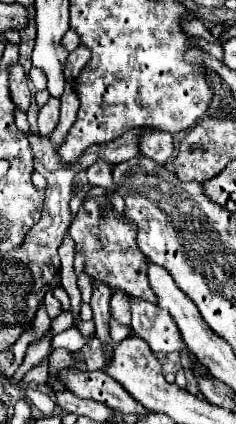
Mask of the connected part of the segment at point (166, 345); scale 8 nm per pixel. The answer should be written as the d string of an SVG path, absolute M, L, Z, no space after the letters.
M130 298L132 306L132 330L136 336L144 338L152 352L180 352L184 340L172 316L156 304L140 298Z

